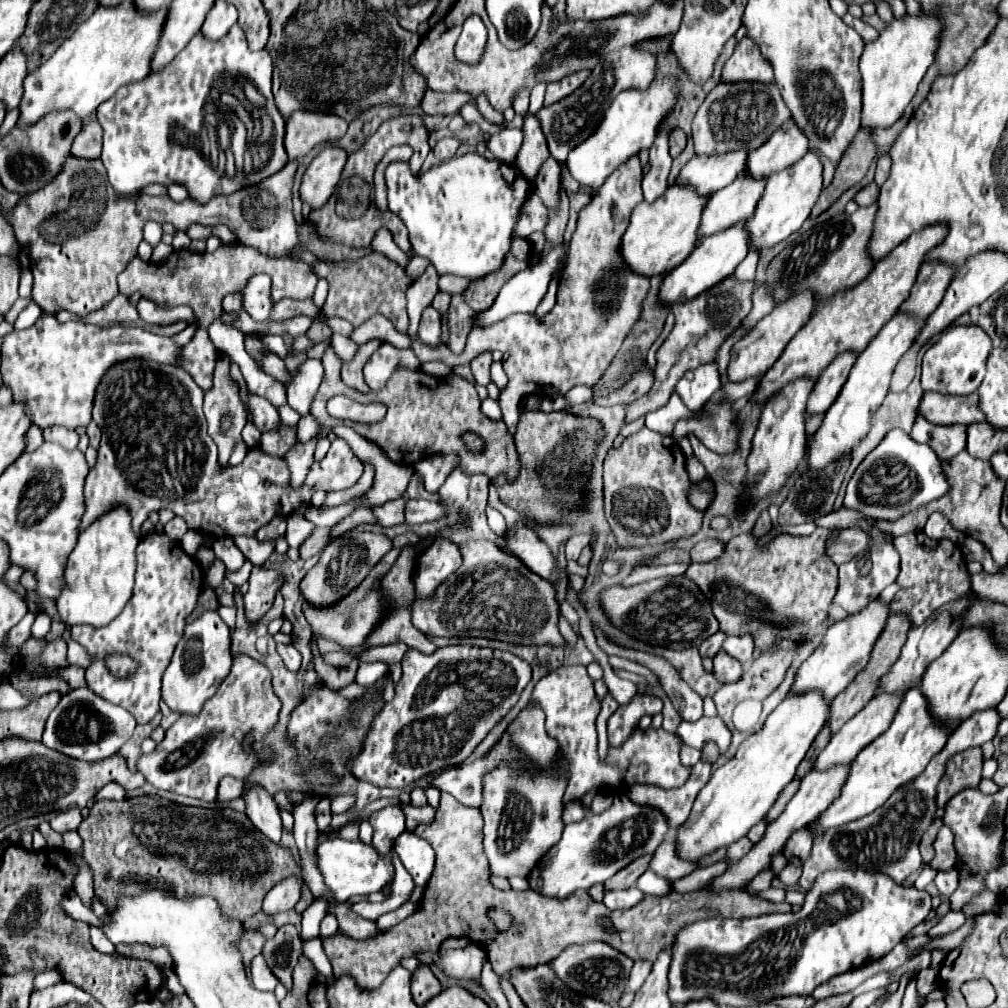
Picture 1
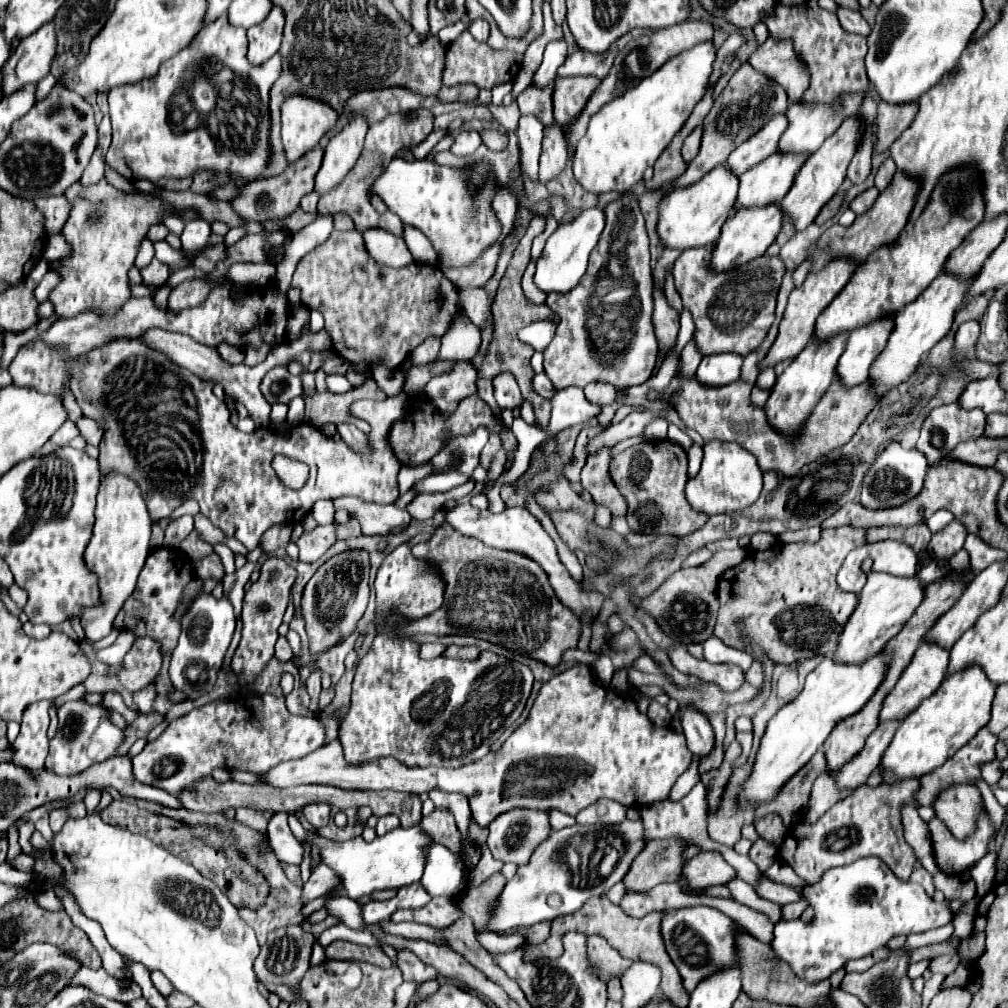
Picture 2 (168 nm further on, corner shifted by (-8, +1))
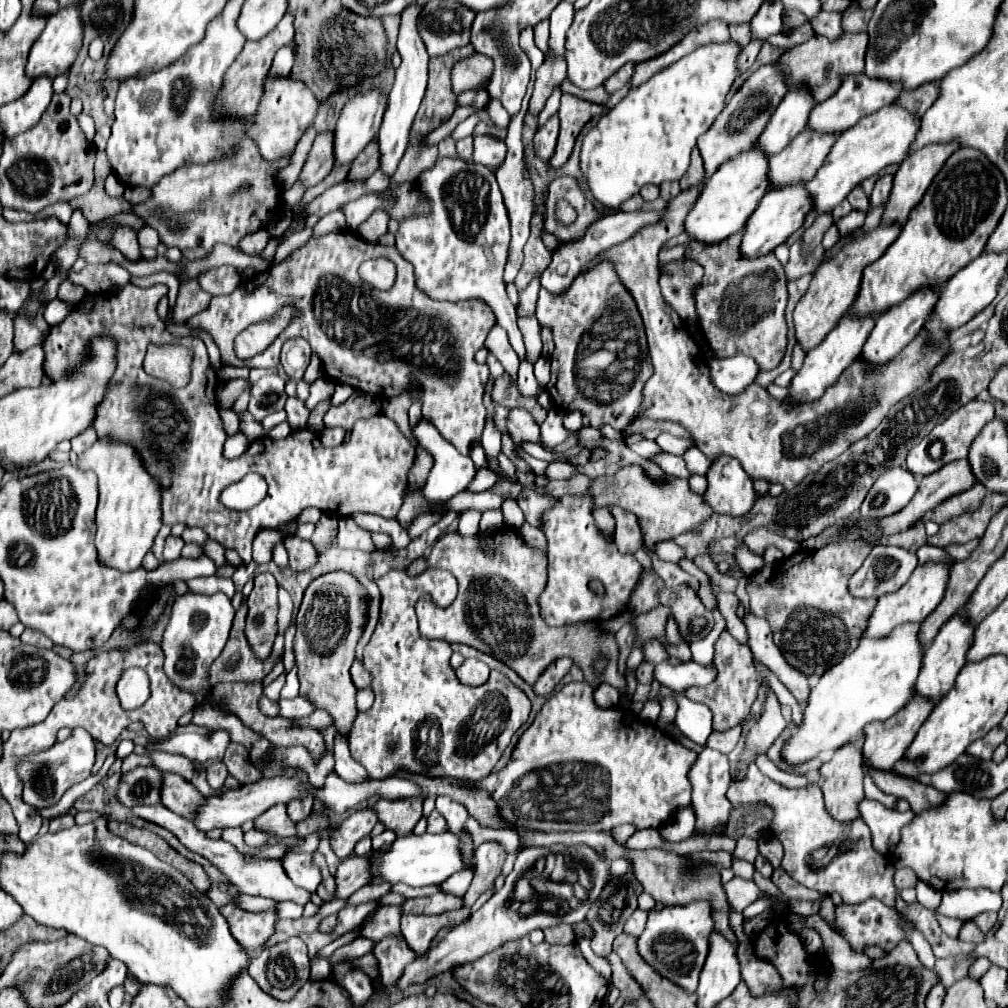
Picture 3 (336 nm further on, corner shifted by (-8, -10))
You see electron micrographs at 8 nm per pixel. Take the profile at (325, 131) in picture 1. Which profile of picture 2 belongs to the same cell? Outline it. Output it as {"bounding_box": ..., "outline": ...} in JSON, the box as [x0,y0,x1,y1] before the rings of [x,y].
{"bounding_box":[282,97,338,163],"outline":[[[288,97],[282,103],[282,147],[288,163],[314,149],[322,135],[336,125],[338,113],[314,97]]]}

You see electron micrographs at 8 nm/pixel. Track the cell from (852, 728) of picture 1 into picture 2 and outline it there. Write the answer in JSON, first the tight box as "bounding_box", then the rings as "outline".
{"bounding_box":[880,643,950,721],"outline":[[[922,643],[910,665],[904,669],[904,673],[900,675],[896,687],[886,695],[882,711],[880,711],[880,721],[902,721],[906,715],[910,715],[926,697],[932,697],[934,691],[938,689],[938,685],[944,681],[944,677],[948,675],[948,659],[950,653],[946,649],[942,649],[936,643]]]}

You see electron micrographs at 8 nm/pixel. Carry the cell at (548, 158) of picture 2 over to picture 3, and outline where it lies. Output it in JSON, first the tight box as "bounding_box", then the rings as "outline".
{"bounding_box":[534,116,558,162],"outline":[[[552,116],[546,122],[546,126],[542,126],[534,136],[534,150],[544,162],[550,162],[550,158],[554,156],[556,140],[558,140],[558,116]]]}

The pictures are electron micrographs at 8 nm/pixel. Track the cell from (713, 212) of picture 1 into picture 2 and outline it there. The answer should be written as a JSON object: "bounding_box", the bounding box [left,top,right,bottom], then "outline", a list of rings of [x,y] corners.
{"bounding_box":[736,153,810,205],"outline":[[[772,153],[762,163],[754,165],[740,175],[740,191],[736,205],[770,205],[780,203],[782,197],[790,191],[798,169],[806,163],[810,153]]]}

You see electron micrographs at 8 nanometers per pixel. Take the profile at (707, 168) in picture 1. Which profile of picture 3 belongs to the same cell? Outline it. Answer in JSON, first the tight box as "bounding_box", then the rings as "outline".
{"bounding_box":[756,90,812,156],"outline":[[[806,90],[788,92],[772,114],[766,130],[760,134],[756,146],[766,156],[782,152],[804,130],[812,106],[812,96]]]}

